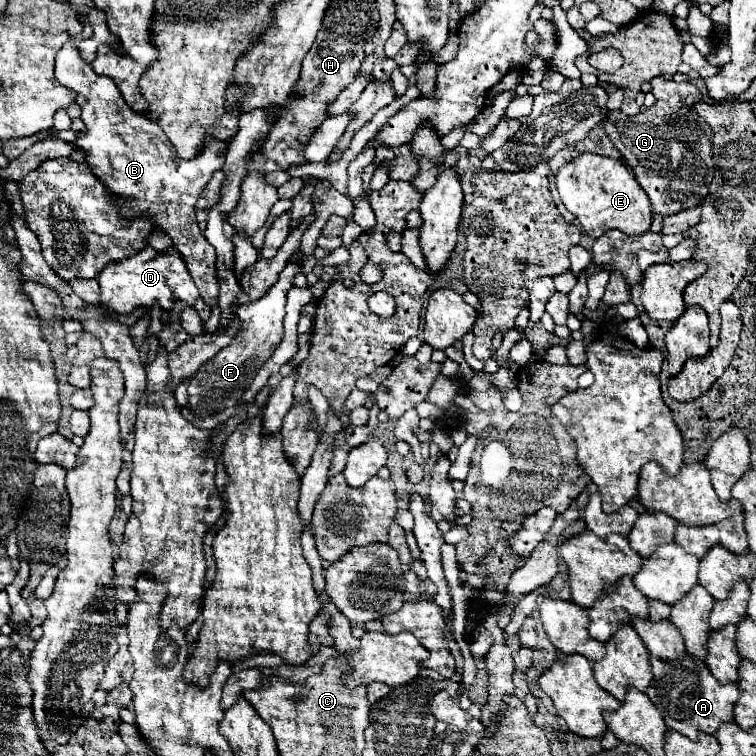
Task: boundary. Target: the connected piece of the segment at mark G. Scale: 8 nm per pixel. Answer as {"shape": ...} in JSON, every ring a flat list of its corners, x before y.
{"shape":[[653,78,651,86,657,98,655,106,645,108,645,112,637,116,609,112,605,130,647,192,653,212,669,216,699,204,707,196,707,188,713,180,713,130,691,110,691,106,701,100,693,84]]}

